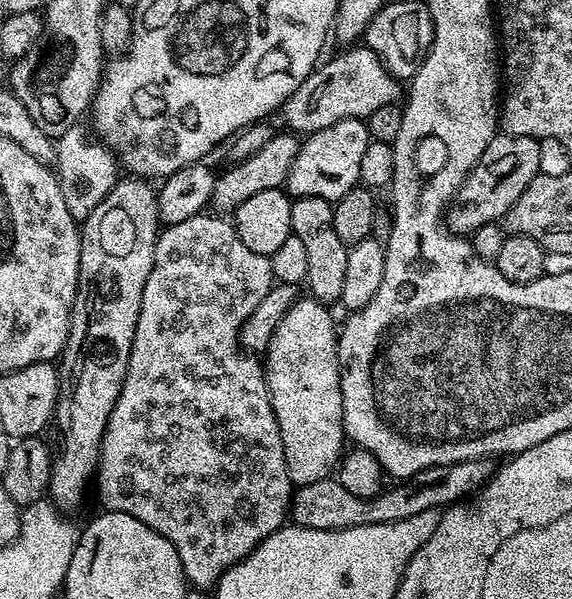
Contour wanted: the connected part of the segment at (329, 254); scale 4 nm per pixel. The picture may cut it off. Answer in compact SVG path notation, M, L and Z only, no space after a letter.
M308 196L294 197L291 201L291 234L301 238L305 245L309 265L305 288L311 291L308 292L310 299L328 306L341 301L349 245L337 238L337 226L333 226L332 201Z

